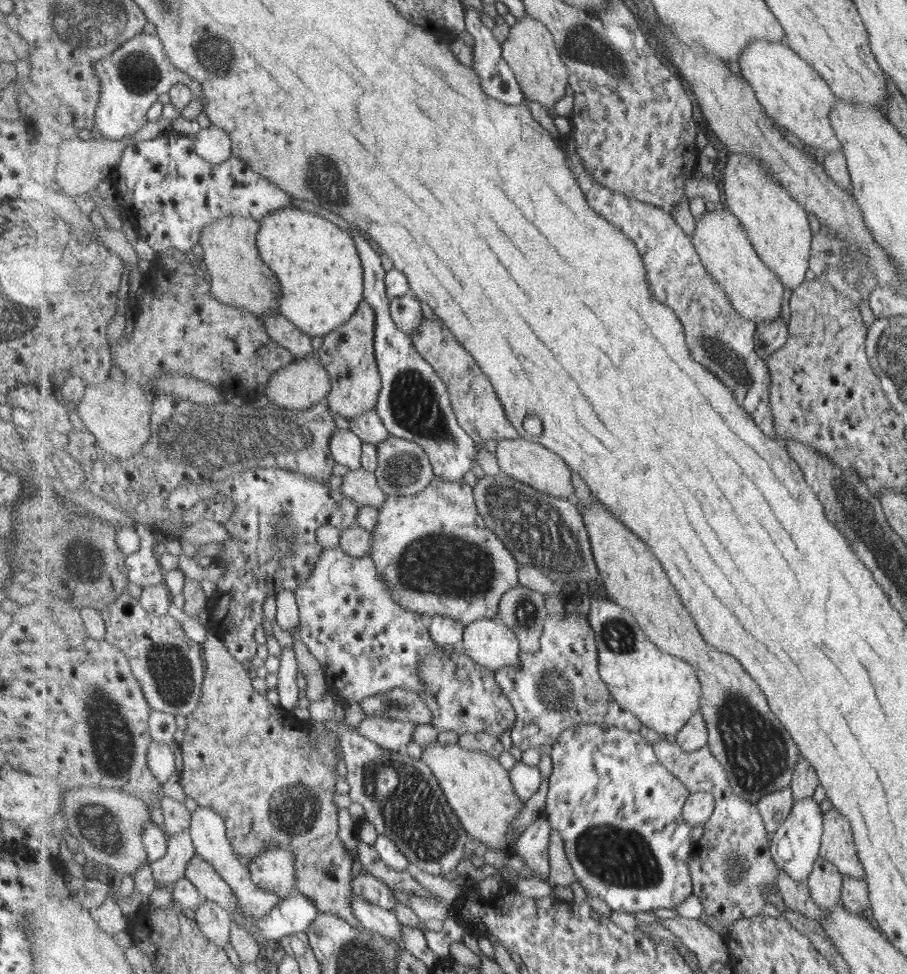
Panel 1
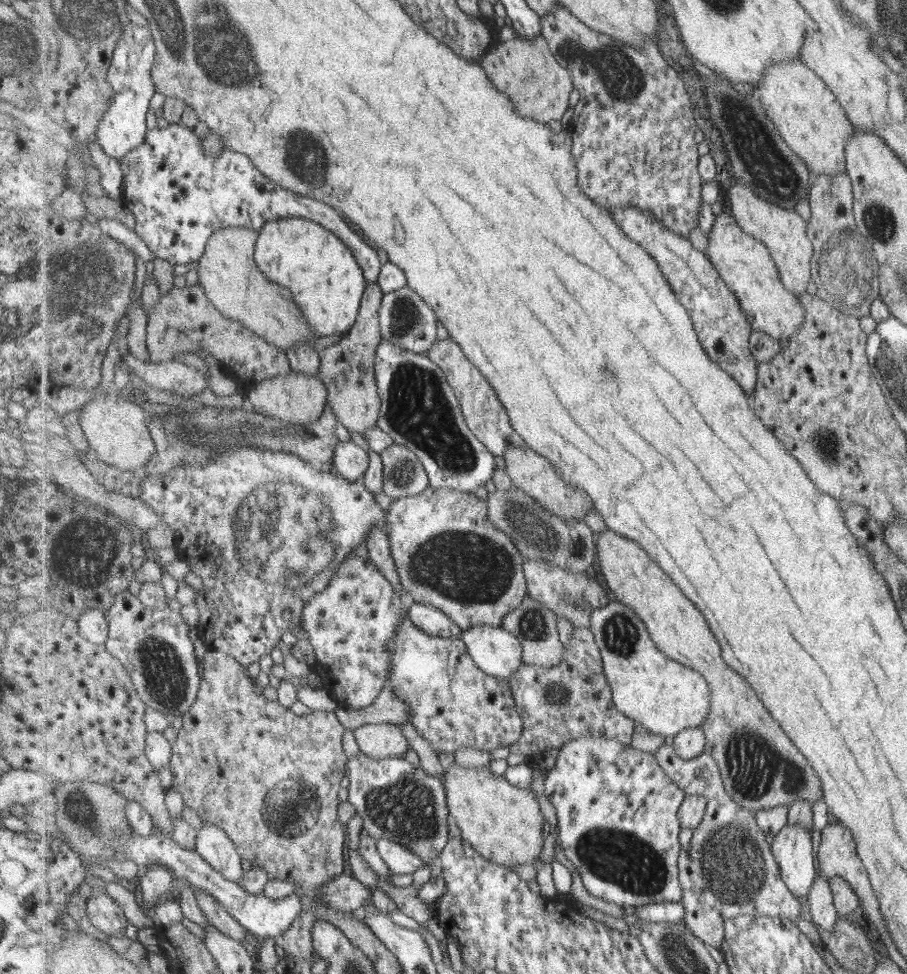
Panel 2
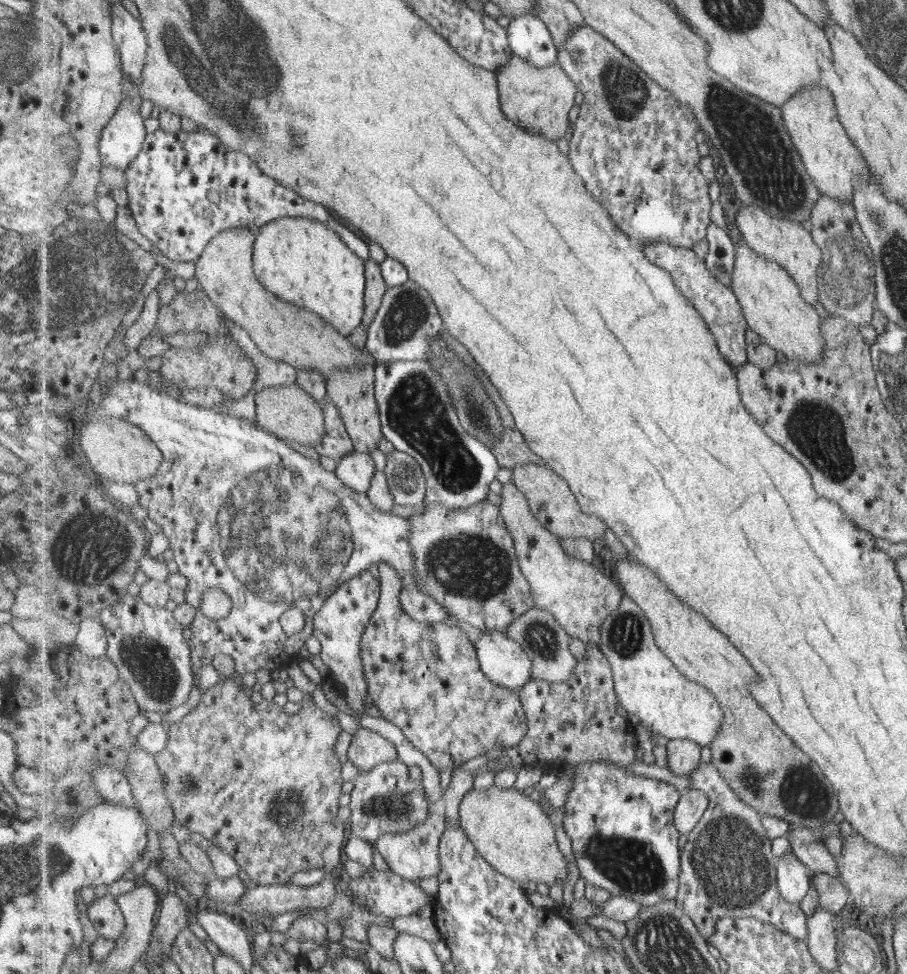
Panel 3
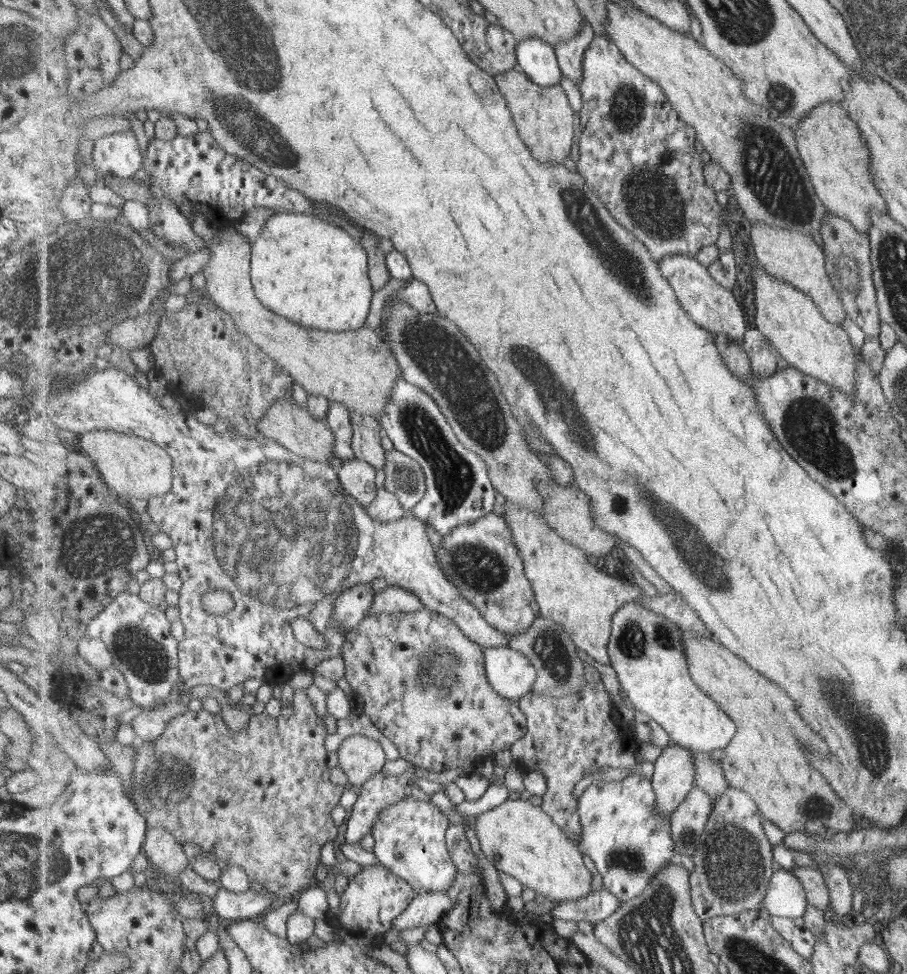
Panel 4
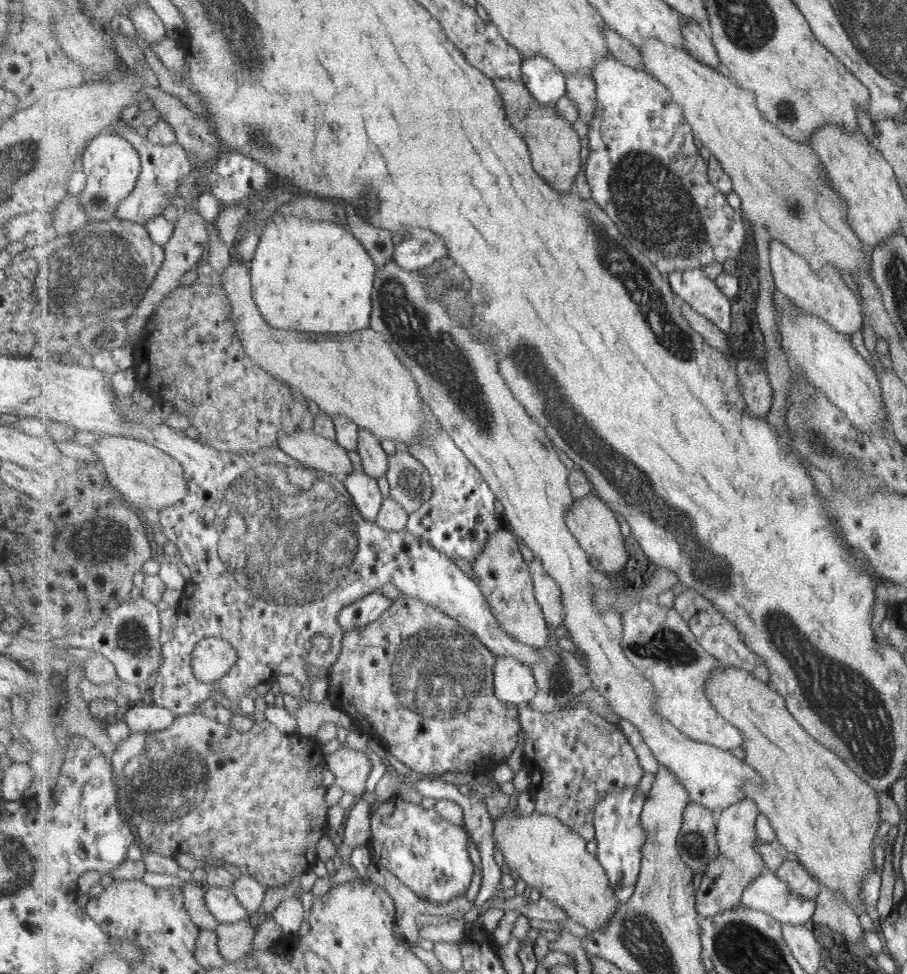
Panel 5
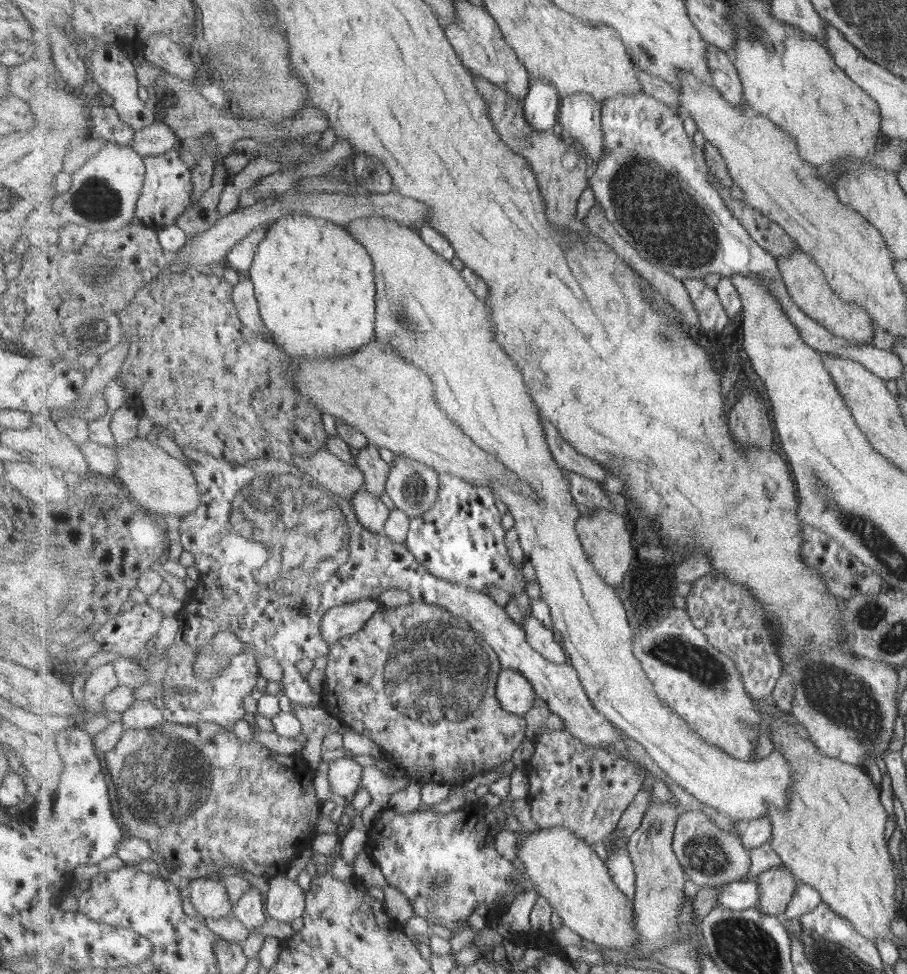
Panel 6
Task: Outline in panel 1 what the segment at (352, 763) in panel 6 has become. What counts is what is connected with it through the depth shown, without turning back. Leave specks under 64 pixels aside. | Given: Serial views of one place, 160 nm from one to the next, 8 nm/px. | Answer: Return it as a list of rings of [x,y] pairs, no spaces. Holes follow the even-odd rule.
[[[367,715],[358,728],[363,736],[375,741],[379,746],[392,751],[401,751],[413,740],[417,724],[389,717]]]

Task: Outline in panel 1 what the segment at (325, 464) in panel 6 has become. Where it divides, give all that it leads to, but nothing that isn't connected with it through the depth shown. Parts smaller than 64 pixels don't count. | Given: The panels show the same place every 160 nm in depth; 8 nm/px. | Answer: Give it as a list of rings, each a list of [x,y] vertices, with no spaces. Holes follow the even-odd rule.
[[[317,354],[307,355],[302,359],[295,359],[290,367],[277,372],[269,381],[264,396],[272,406],[295,408],[295,411],[306,411],[321,403],[332,392],[332,382],[327,368],[321,364]]]

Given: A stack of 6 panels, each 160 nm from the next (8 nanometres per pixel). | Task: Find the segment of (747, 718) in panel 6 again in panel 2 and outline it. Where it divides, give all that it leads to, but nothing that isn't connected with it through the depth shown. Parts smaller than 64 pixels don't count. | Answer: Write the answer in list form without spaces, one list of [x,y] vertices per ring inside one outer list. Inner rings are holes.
[[[619,600],[611,601],[608,605],[592,612],[591,624],[589,627],[594,632],[594,639],[598,642],[599,649],[602,650],[602,659],[604,660],[607,680],[610,681],[612,692],[614,693],[614,702],[618,705],[619,710],[623,712],[623,714],[636,720],[637,724],[641,723],[642,725],[645,725],[651,732],[663,735],[664,737],[676,737],[681,731],[685,731],[688,728],[701,727],[702,724],[706,722],[707,715],[710,714],[712,703],[712,692],[706,678],[699,671],[692,669],[690,665],[669,658],[666,653],[659,649],[650,637],[650,631],[647,628],[647,625],[643,622],[642,617],[635,612],[635,609],[631,608],[629,605],[623,604]]]

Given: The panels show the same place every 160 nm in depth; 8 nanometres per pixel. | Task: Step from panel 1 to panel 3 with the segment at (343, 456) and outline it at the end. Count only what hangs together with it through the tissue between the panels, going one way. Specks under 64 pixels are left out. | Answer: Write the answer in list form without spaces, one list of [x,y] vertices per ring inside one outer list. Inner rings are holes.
[[[351,452],[337,461],[334,470],[343,482],[360,493],[370,490],[375,473],[375,462],[369,453]]]

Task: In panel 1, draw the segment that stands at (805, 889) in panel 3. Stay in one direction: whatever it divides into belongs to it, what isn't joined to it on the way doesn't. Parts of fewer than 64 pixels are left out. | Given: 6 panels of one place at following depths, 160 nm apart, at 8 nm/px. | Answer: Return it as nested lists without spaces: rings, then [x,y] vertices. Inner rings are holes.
[[[807,797],[799,799],[781,825],[781,828],[774,833],[771,840],[772,857],[777,866],[785,868],[785,872],[797,882],[807,882],[815,862],[819,859],[824,835],[824,813],[815,798]]]

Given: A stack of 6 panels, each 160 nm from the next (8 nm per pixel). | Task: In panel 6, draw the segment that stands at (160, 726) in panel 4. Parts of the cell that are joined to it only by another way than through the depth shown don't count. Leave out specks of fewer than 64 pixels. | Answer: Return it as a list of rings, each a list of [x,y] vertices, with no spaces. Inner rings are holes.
[[[137,699],[129,710],[121,714],[125,730],[149,730],[167,722],[164,709],[159,709],[147,699]]]

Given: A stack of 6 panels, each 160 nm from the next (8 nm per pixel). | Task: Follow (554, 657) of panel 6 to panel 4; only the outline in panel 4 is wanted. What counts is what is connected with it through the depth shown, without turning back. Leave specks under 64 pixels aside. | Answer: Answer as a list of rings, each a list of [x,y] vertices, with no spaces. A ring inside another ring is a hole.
[[[495,512],[489,516],[479,518],[473,524],[455,527],[449,535],[442,537],[442,543],[436,550],[439,564],[442,565],[443,572],[450,577],[450,581],[466,596],[467,600],[482,612],[484,619],[493,628],[499,629],[503,633],[515,635],[522,633],[535,622],[540,616],[540,606],[536,600],[534,587],[527,578],[526,567],[523,564],[523,557],[518,551],[518,544],[515,542],[514,533],[510,526],[501,516]]]

